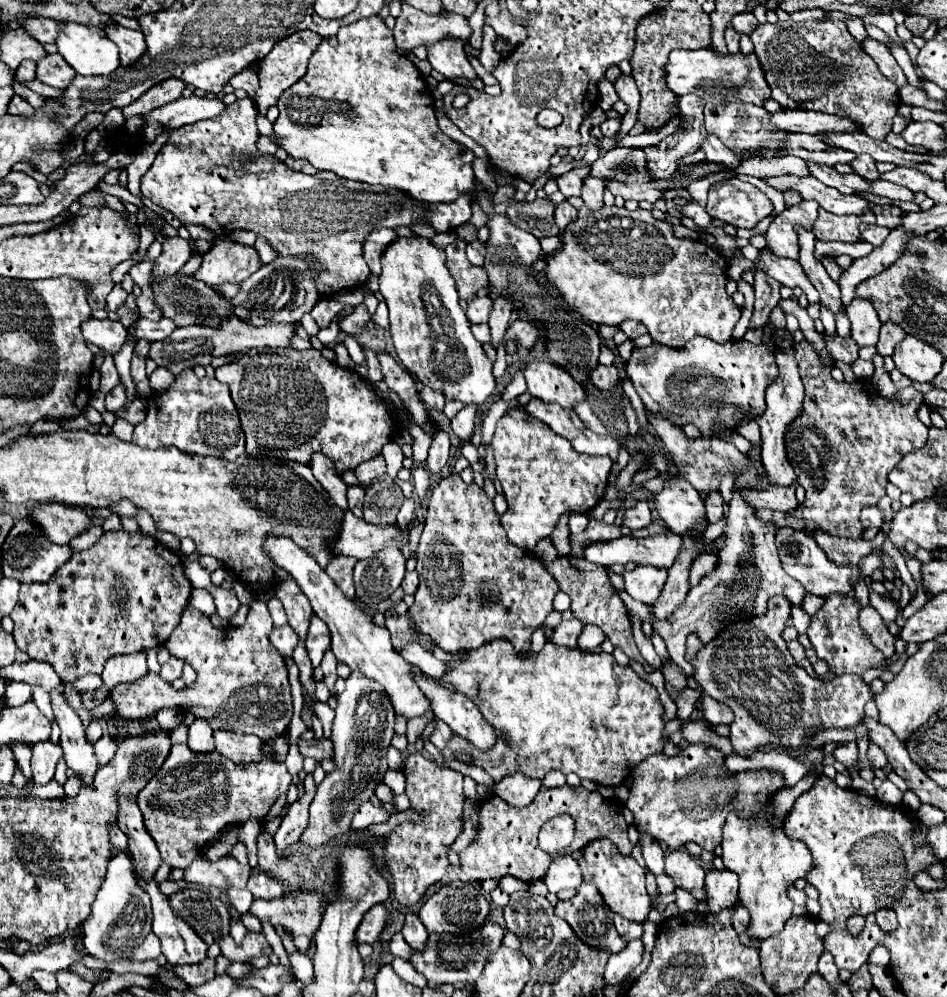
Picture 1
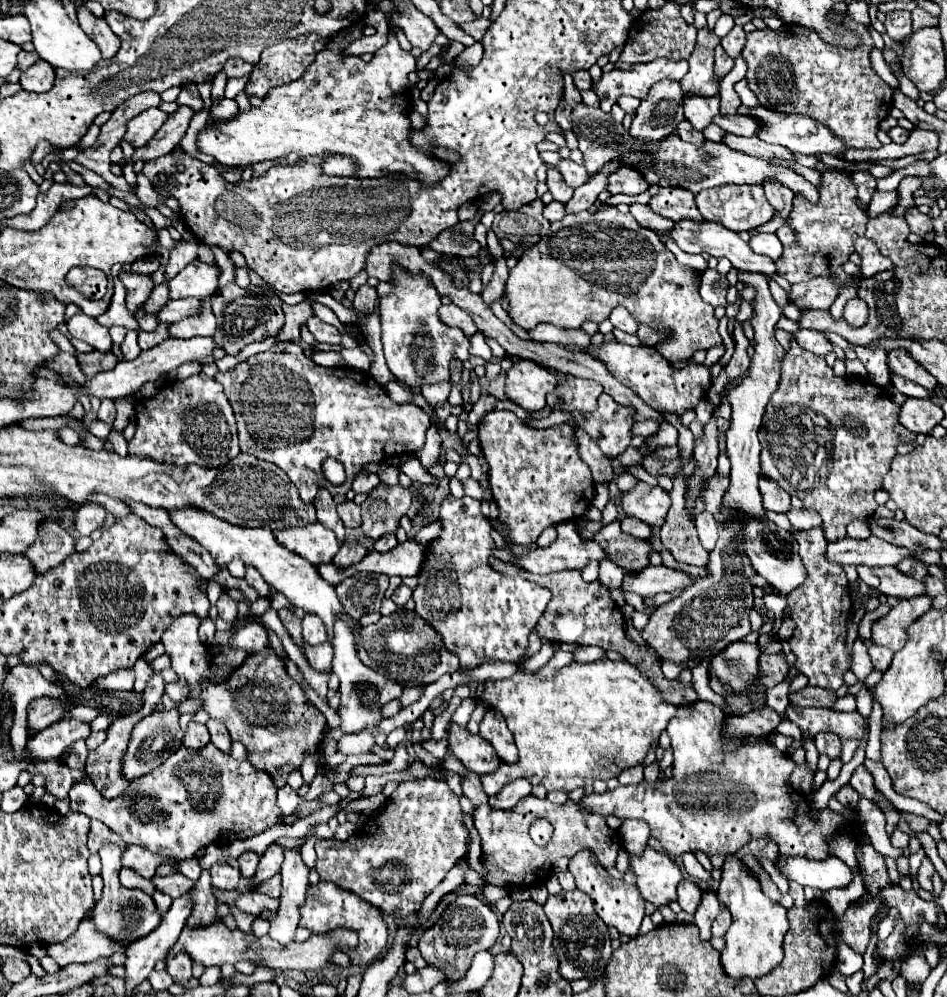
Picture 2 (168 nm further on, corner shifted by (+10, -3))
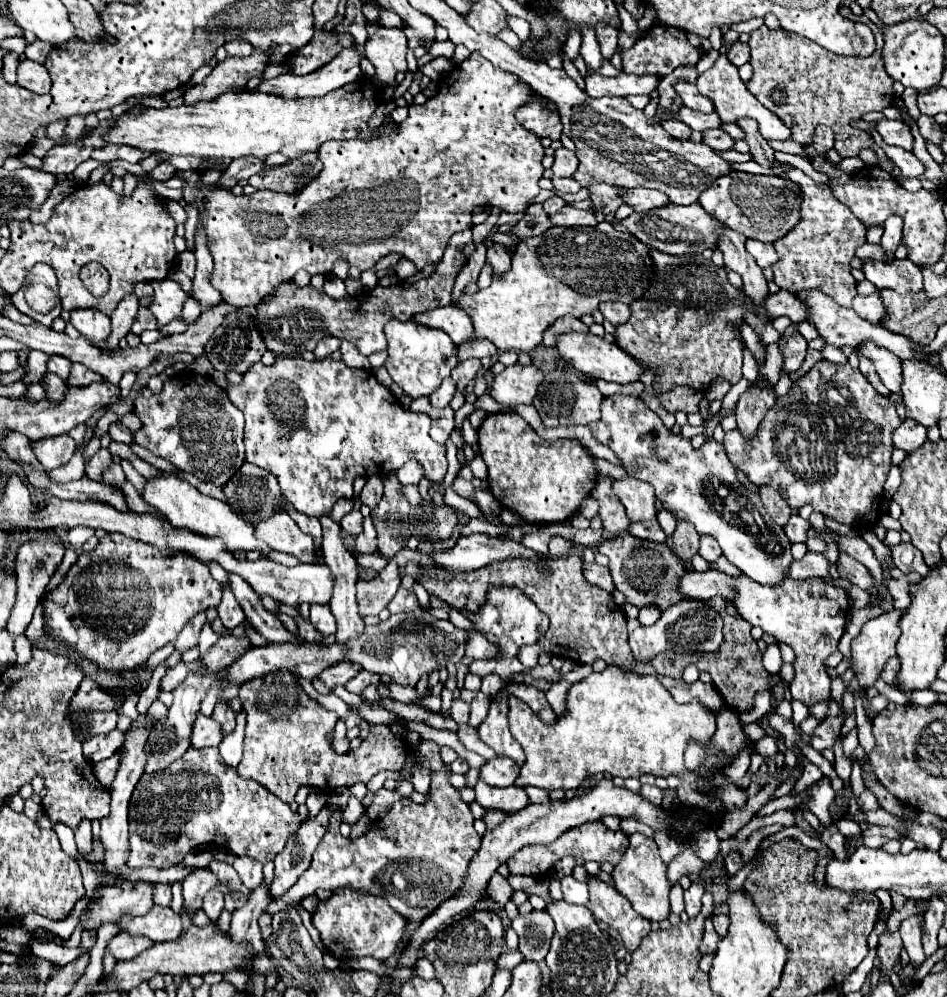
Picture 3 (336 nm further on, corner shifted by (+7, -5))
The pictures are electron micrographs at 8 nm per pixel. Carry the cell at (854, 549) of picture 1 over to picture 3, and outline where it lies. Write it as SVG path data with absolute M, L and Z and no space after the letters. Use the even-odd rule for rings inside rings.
M687 570L681 576L677 590L685 598L711 600L713 596L721 596L733 600L737 612L747 622L751 622L753 626L761 626L763 632L773 634L773 638L777 638L779 642L787 642L795 650L795 678L791 680L793 698L805 702L807 706L813 706L815 702L827 700L831 696L831 678L827 674L825 660L837 650L839 638L845 632L849 596L843 588L825 582L825 578L785 578L785 582L777 586L763 586L747 576L731 578L719 570ZM733 588L739 592L737 596L733 596Z

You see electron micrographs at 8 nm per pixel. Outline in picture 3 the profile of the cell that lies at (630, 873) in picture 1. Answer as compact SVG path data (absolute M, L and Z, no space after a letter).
M589 876L589 910L597 920L615 928L629 952L637 950L639 942L651 932L651 922L637 914L631 902L619 894L613 886L605 884L597 876Z

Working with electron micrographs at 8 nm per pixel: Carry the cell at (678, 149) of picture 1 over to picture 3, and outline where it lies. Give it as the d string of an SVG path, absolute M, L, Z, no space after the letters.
M595 184L589 188L589 192L595 204L595 210L601 210L605 214L615 212L623 204L623 196L619 194L621 188L615 184Z

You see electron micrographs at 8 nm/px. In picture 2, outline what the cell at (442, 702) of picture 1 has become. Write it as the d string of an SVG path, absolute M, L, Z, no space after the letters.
M448 724L450 730L450 748L452 754L472 772L478 776L496 772L498 764L502 762L500 756L494 752L492 744L482 740L482 736L472 736L466 726Z

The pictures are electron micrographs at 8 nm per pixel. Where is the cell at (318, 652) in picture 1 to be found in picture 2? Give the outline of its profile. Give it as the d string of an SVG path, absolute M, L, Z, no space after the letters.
M306 614L302 618L302 636L312 646L326 642L326 628L324 628L322 620L318 620L318 616L314 616L314 614Z

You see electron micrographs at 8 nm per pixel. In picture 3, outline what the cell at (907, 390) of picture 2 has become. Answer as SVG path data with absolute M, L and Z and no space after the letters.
M861 346L861 354L867 354L869 360L873 360L883 384L891 392L901 394L901 386L903 386L901 360L895 354L889 354L889 350L881 350L879 346Z

